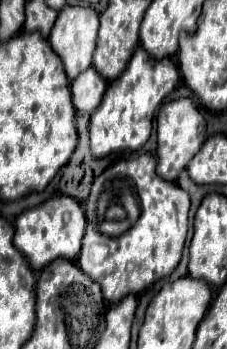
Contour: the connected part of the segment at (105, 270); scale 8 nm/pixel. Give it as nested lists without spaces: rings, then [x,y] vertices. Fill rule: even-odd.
[[[151,153],[137,155],[133,159],[123,159],[111,167],[107,167],[91,187],[91,193],[85,201],[85,215],[87,215],[87,231],[83,237],[83,247],[79,253],[79,267],[101,285],[103,297],[109,303],[119,301],[119,297],[125,297],[127,293],[141,293],[145,287],[155,283],[157,279],[169,275],[177,263],[181,261],[185,237],[187,237],[187,221],[189,221],[189,207],[191,199],[179,185],[165,181],[157,175],[157,159]],[[115,177],[129,177],[133,179],[133,185],[139,195],[141,203],[141,215],[137,223],[127,229],[119,237],[103,235],[97,229],[97,193],[103,191],[103,185]],[[95,193],[95,199],[91,195]]]

